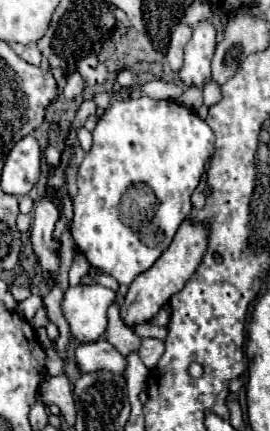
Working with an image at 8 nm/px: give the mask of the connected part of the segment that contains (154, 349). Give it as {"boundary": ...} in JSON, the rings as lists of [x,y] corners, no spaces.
{"boundary":[[[143,338],[141,348],[139,348],[139,356],[141,356],[141,360],[143,360],[143,364],[147,368],[155,368],[159,358],[163,356],[163,352],[165,352],[165,346],[163,346],[161,340],[157,340],[157,338]]]}

